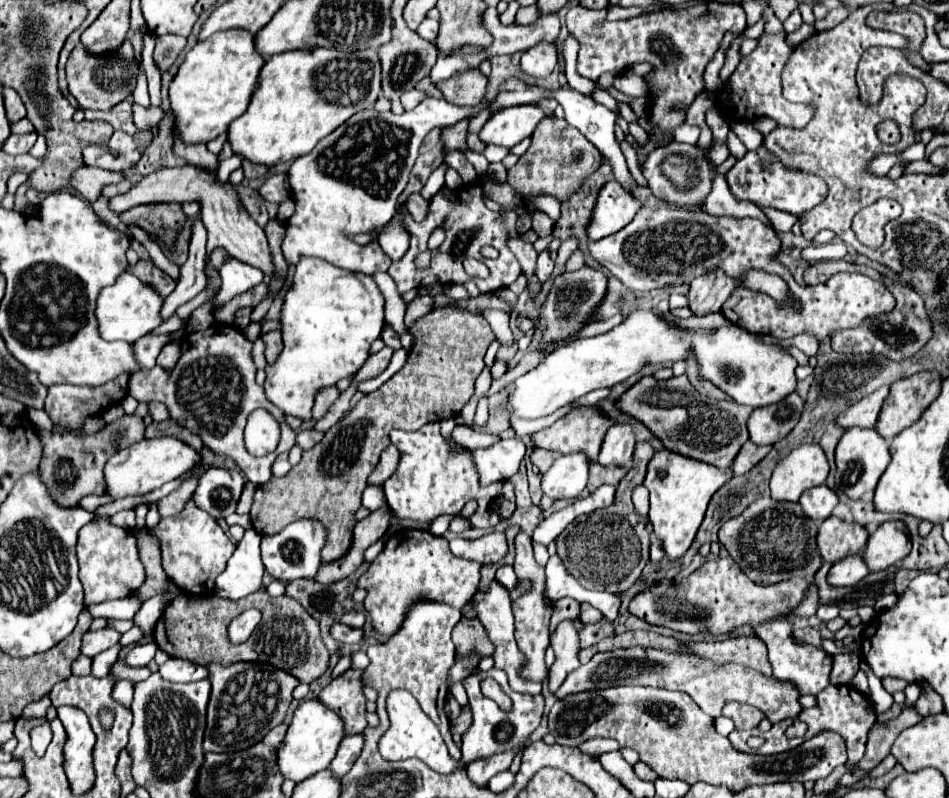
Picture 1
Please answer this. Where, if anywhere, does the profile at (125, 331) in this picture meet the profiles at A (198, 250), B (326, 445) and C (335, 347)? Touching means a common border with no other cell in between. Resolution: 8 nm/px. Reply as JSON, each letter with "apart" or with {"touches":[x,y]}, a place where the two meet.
{"A":{"touches":[160,310]},"B":"apart","C":"apart"}

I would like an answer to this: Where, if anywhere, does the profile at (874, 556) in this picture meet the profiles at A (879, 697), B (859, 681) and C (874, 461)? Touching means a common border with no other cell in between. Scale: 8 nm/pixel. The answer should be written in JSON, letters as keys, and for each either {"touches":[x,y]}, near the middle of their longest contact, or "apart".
{"A":"apart","B":"apart","C":"apart"}

